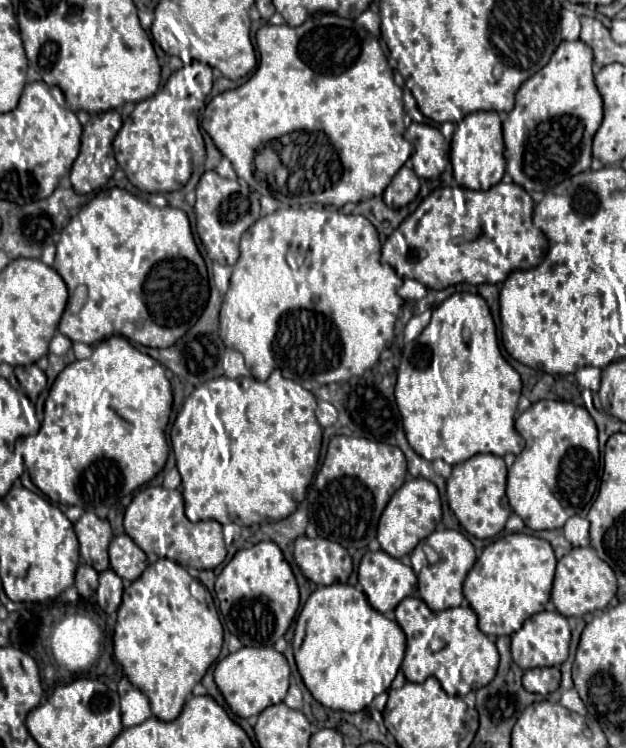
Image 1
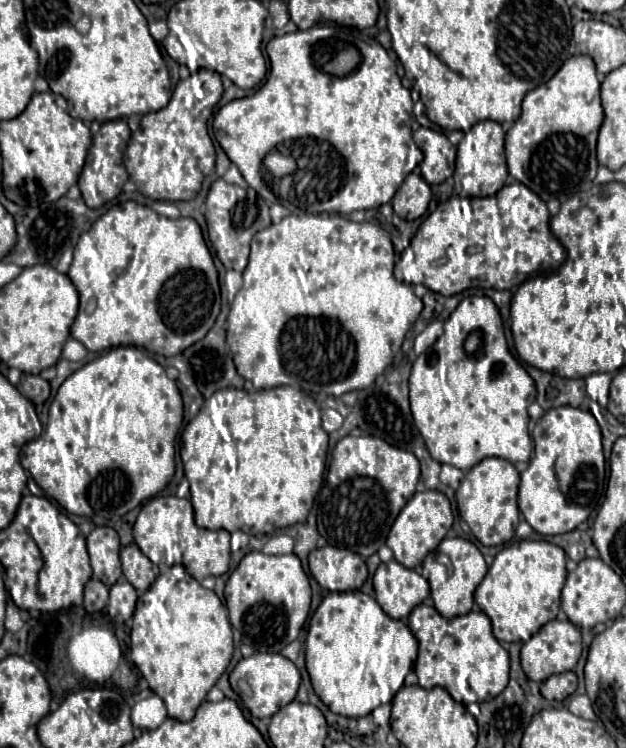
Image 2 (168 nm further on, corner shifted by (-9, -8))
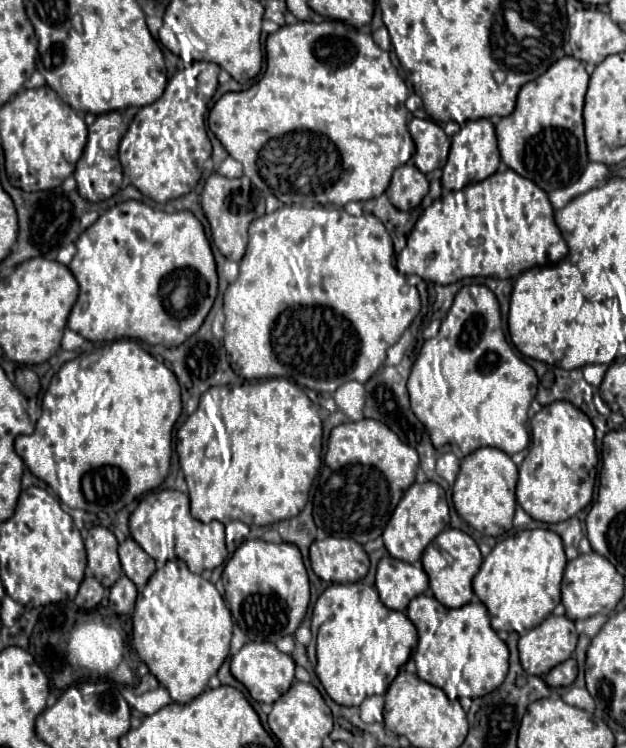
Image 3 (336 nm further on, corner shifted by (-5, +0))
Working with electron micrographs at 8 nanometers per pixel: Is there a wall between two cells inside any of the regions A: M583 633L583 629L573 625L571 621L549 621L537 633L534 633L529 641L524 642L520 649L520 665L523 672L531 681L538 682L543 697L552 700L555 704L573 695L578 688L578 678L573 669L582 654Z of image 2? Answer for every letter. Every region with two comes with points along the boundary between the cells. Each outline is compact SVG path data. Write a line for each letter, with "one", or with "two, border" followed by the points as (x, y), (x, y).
A: two, border (572, 670), (556, 672), (539, 683)

